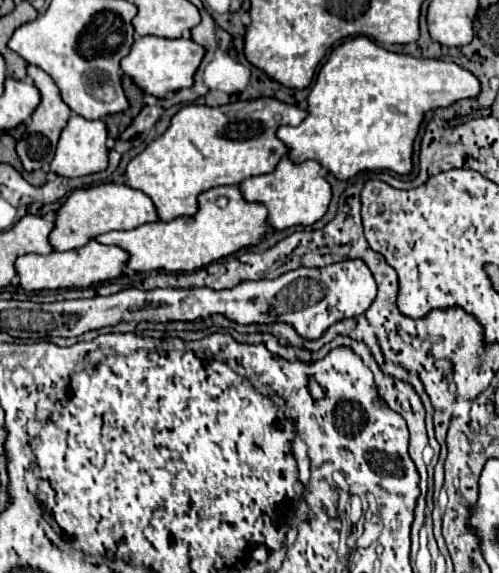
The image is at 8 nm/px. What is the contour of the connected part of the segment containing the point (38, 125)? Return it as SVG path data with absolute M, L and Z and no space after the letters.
M29 65L27 75L33 79L35 87L41 91L41 103L35 109L35 113L31 115L31 125L27 123L27 131L17 143L17 153L21 157L23 169L31 173L31 171L37 171L37 169L49 169L49 163L51 163L51 159L55 155L59 135L61 135L63 127L67 125L67 119L71 117L71 109L63 103L63 99L59 95L59 87L55 85L55 81L43 69L39 69L35 65Z

